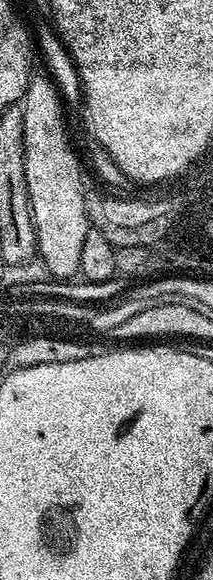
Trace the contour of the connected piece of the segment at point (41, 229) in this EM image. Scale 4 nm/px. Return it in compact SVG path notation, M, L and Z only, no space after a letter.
M41 76L31 80L20 102L24 111L24 179L36 231L37 256L51 278L74 279L79 276L80 251L84 251L84 239L92 227L86 213L88 188L82 182L82 165L66 130L63 97L49 76Z

